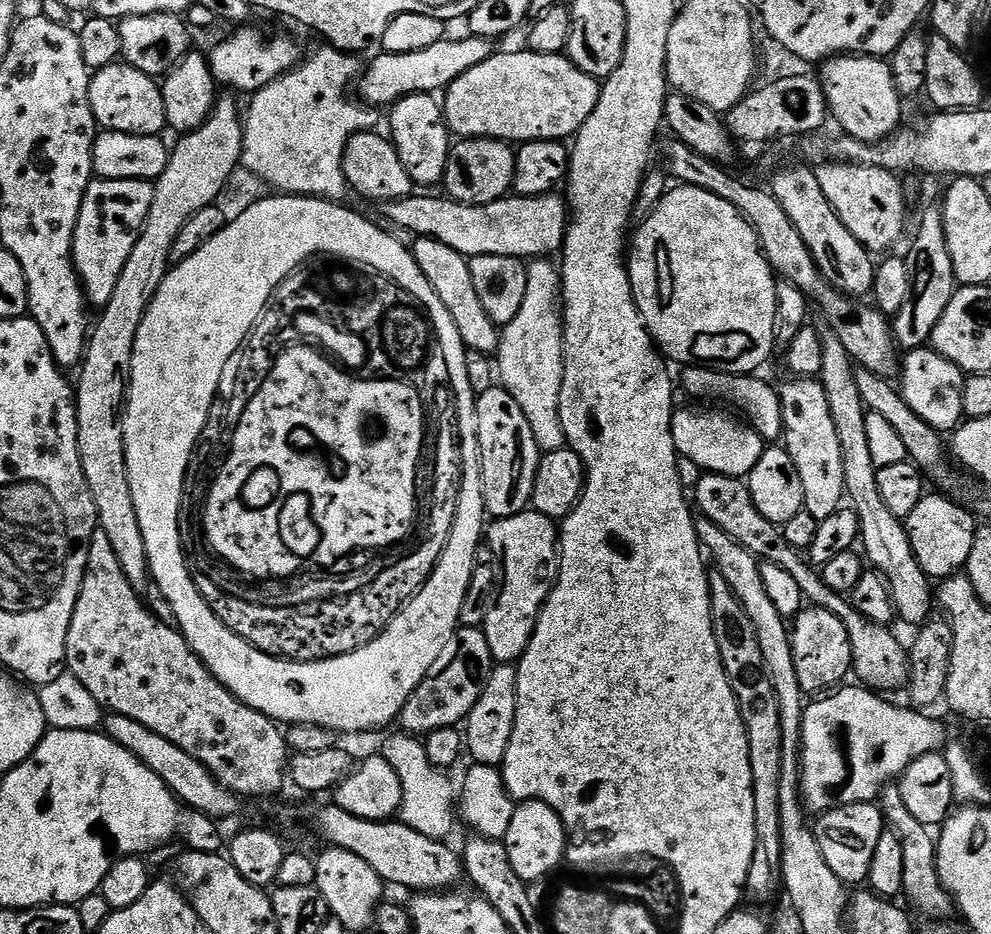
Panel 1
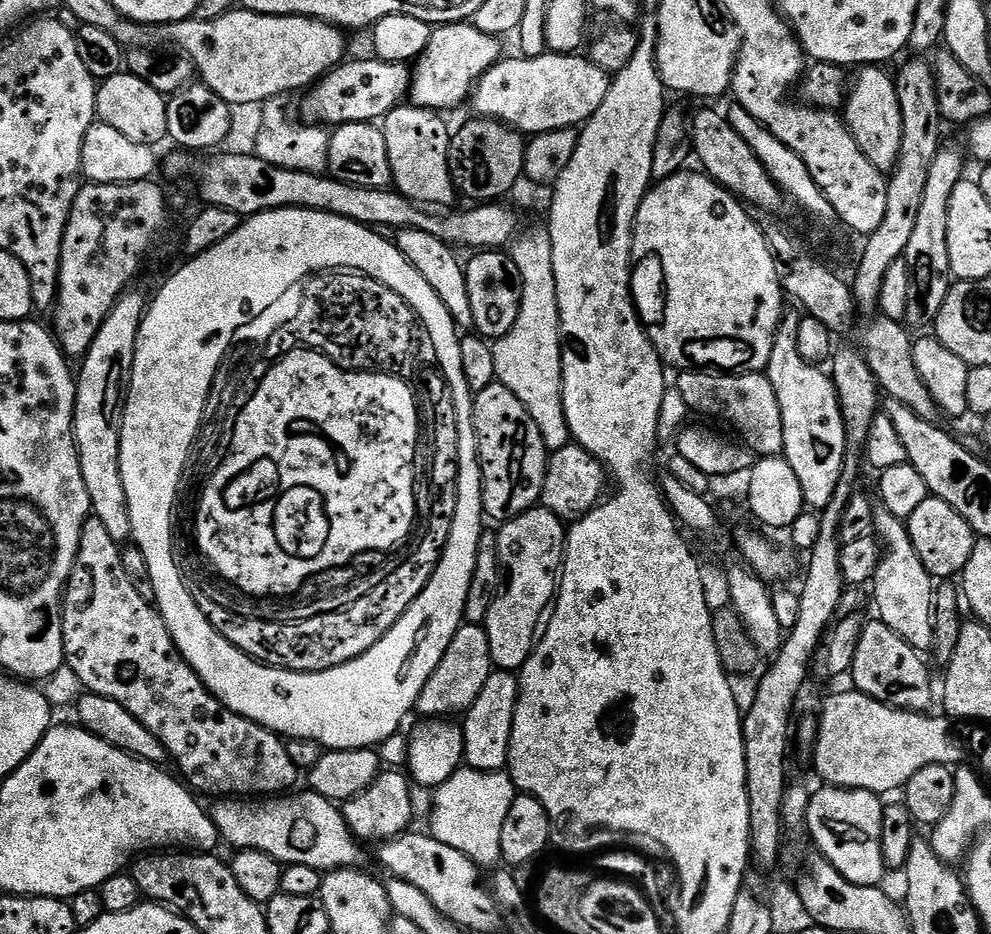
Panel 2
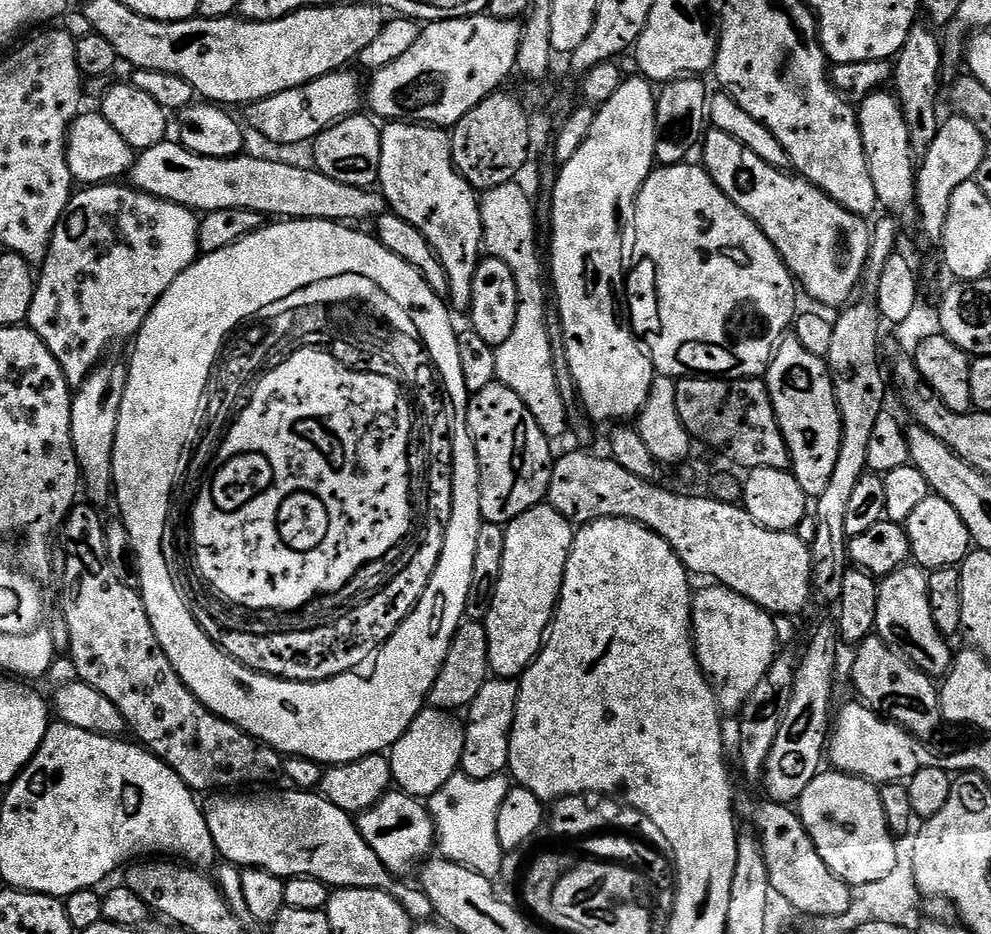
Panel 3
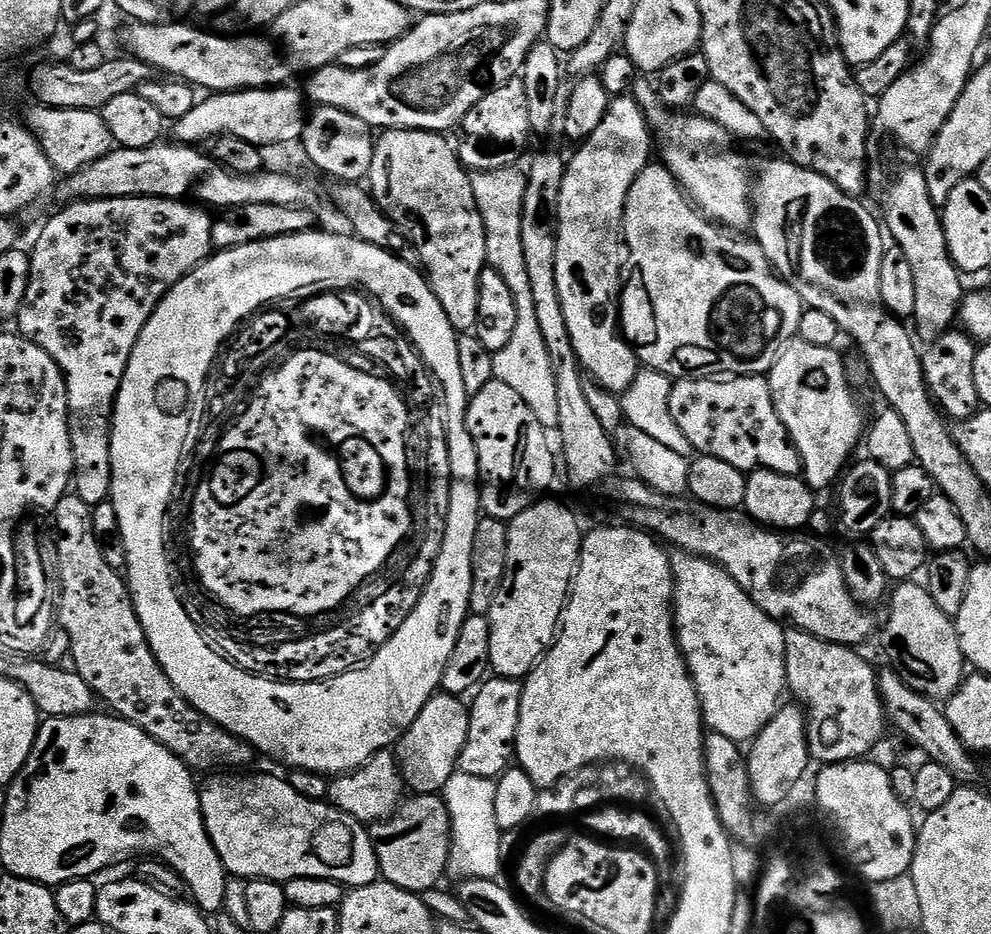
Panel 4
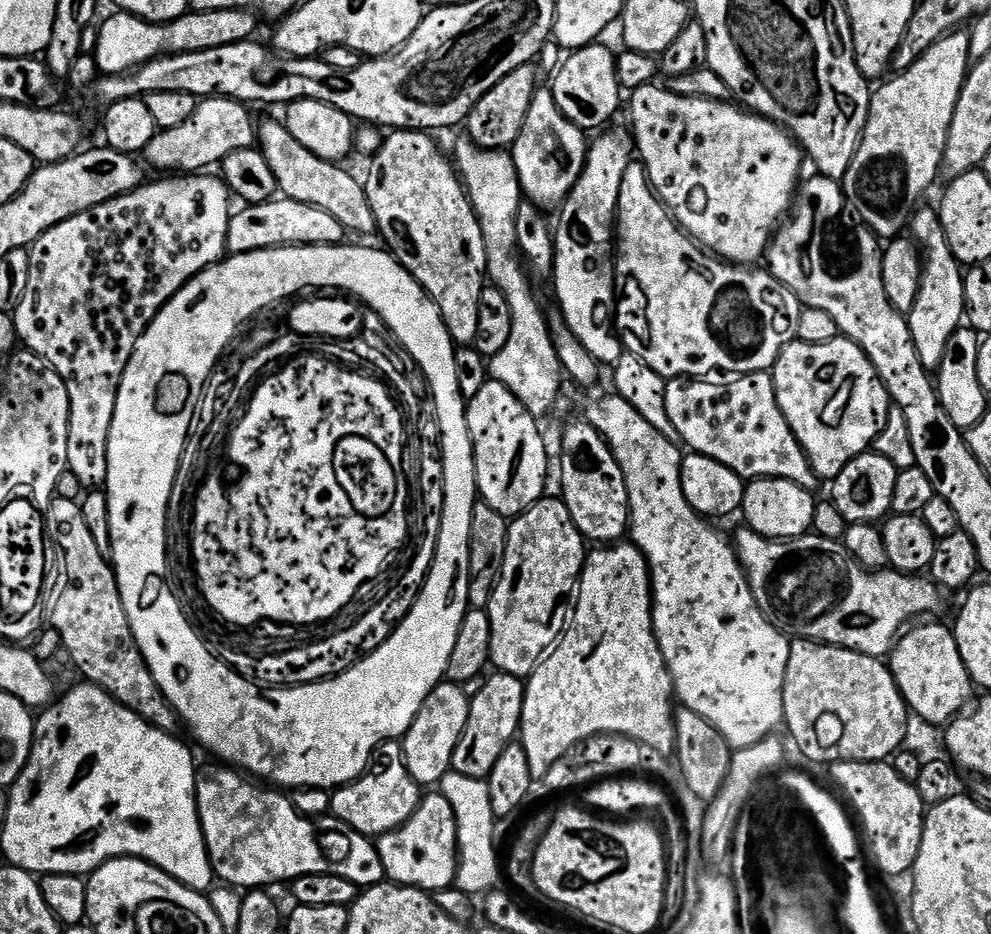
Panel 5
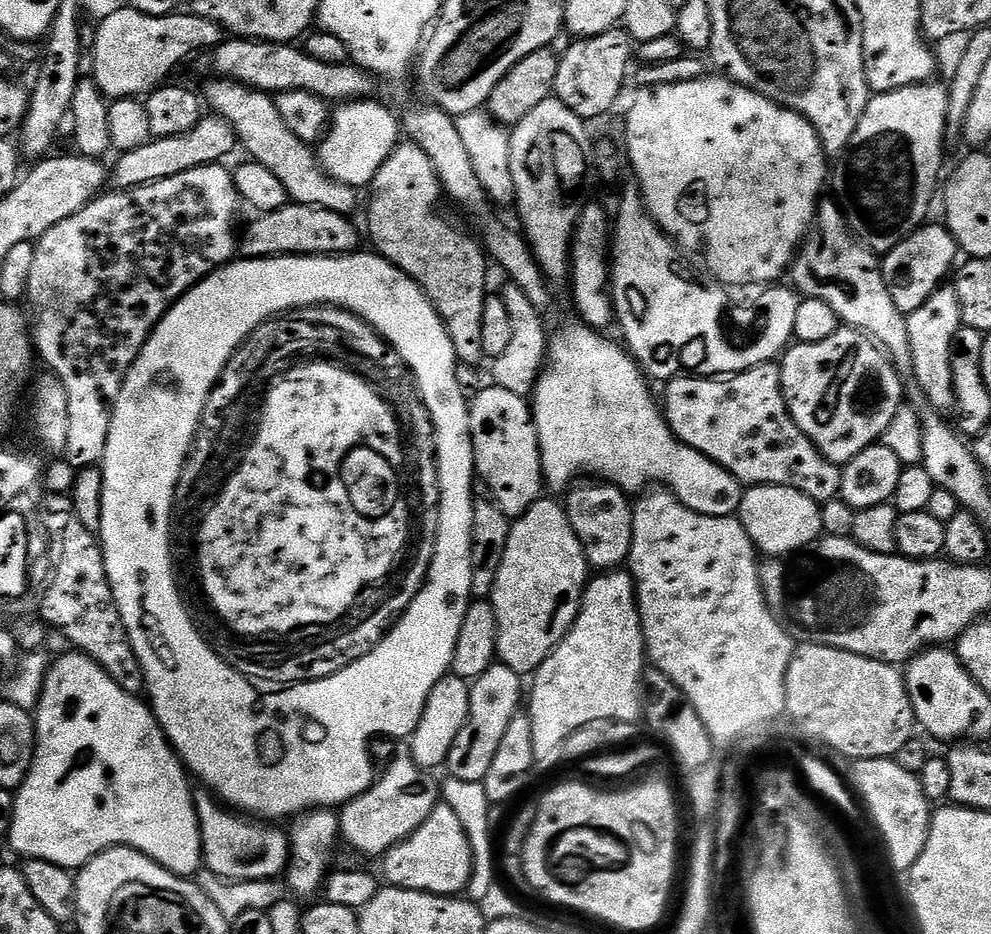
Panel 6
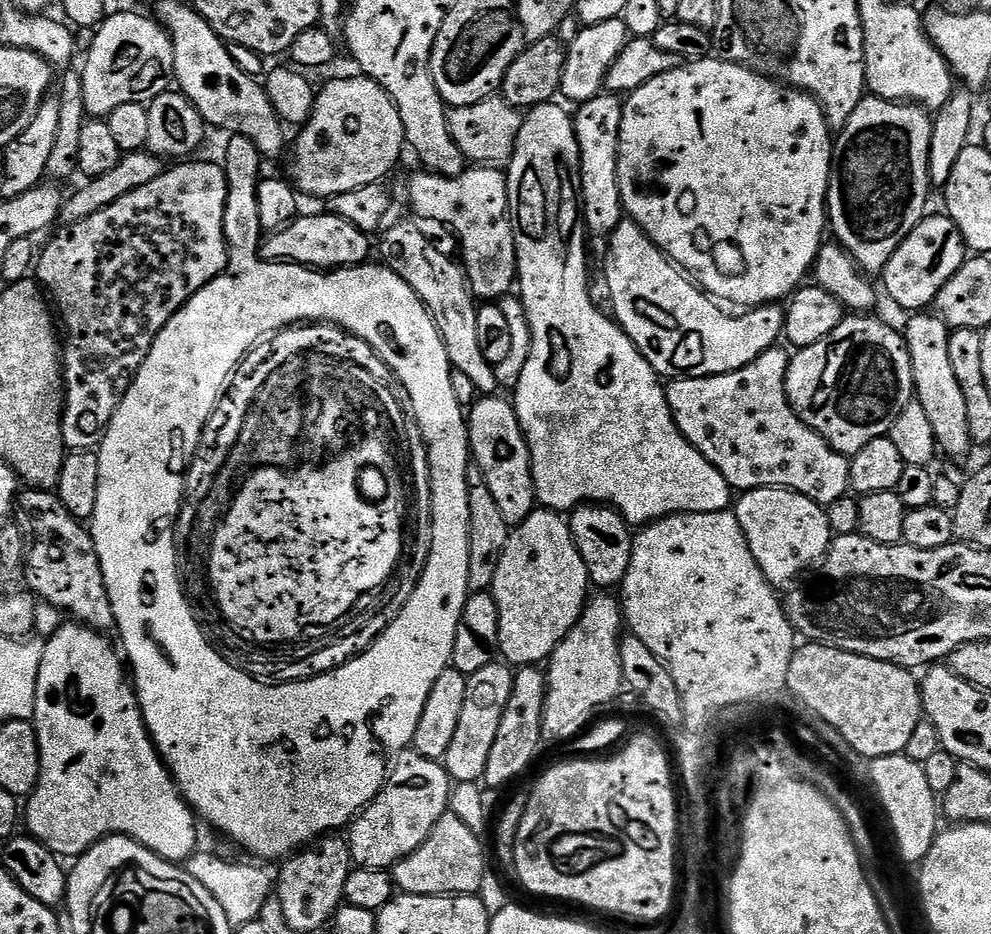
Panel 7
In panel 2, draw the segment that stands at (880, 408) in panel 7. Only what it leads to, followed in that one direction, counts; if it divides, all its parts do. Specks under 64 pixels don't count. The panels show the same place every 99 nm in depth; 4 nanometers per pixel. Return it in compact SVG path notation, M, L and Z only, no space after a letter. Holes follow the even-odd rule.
M788 310L781 315L766 375L774 386L774 394L782 410L783 459L794 470L798 486L802 486L805 505L812 510L822 510L830 498L834 498L834 490L838 490L838 478L844 465L846 430L831 375L798 354L798 326L802 316L799 311L796 312Z

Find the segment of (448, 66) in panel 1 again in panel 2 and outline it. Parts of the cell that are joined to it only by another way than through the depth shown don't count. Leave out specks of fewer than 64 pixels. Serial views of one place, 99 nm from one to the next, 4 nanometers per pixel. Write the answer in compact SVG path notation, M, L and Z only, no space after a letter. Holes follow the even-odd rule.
M348 58L337 64L328 75L321 76L303 93L304 101L300 104L298 116L310 125L321 126L380 122L408 96L411 84L412 68L408 64L395 64L375 58Z

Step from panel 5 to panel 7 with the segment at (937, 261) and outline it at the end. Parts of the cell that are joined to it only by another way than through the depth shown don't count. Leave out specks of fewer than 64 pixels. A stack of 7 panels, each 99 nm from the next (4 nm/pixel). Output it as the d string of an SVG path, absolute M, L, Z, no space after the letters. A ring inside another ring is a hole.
M916 314L911 317L912 320L908 324L908 332L906 331L906 339L908 341L908 353L912 358L912 373L914 374L914 382L916 390L914 393L915 400L925 407L926 414L930 417L930 426L934 426L934 434L936 435L936 443L939 451L944 452L954 459L960 460L968 451L974 448L972 442L972 434L970 432L970 417L966 414L966 394L962 392L962 386L958 384L958 374L954 374L954 366L950 362L950 342L948 341L950 329L939 315L924 316L928 314Z

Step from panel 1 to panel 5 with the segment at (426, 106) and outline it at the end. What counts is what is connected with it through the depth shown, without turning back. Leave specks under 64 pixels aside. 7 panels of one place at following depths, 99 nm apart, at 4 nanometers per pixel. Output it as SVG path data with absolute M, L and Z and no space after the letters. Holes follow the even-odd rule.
M392 130L383 137L380 148L371 157L372 169L368 172L368 180L366 179L368 201L370 202L370 210L374 210L376 232L379 235L384 235L385 242L389 244L385 245L390 249L392 255L396 257L397 262L421 284L430 299L436 303L438 310L442 314L444 325L450 334L452 343L457 346L472 346L475 345L476 339L478 338L478 302L482 298L482 290L486 287L486 277L488 275L488 267L486 266L486 242L482 234L480 219L476 217L476 211L472 209L468 192L464 188L464 181L460 179L453 161L449 157L447 160L444 157L443 150L428 136L431 135L424 130Z

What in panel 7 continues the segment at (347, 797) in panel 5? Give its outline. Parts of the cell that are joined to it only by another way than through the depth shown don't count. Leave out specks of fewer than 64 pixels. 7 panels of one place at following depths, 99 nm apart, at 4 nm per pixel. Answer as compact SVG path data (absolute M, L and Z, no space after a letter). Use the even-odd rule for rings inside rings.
M405 750L399 753L395 760L396 765L393 768L391 765L380 793L362 809L359 816L347 829L346 839L355 867L391 869L402 858L414 854L414 850L418 850L418 846L422 846L422 842L426 842L426 838L432 833L434 826L438 826L438 822L444 816L449 815L454 781L448 775L443 763L426 758L415 750Z

